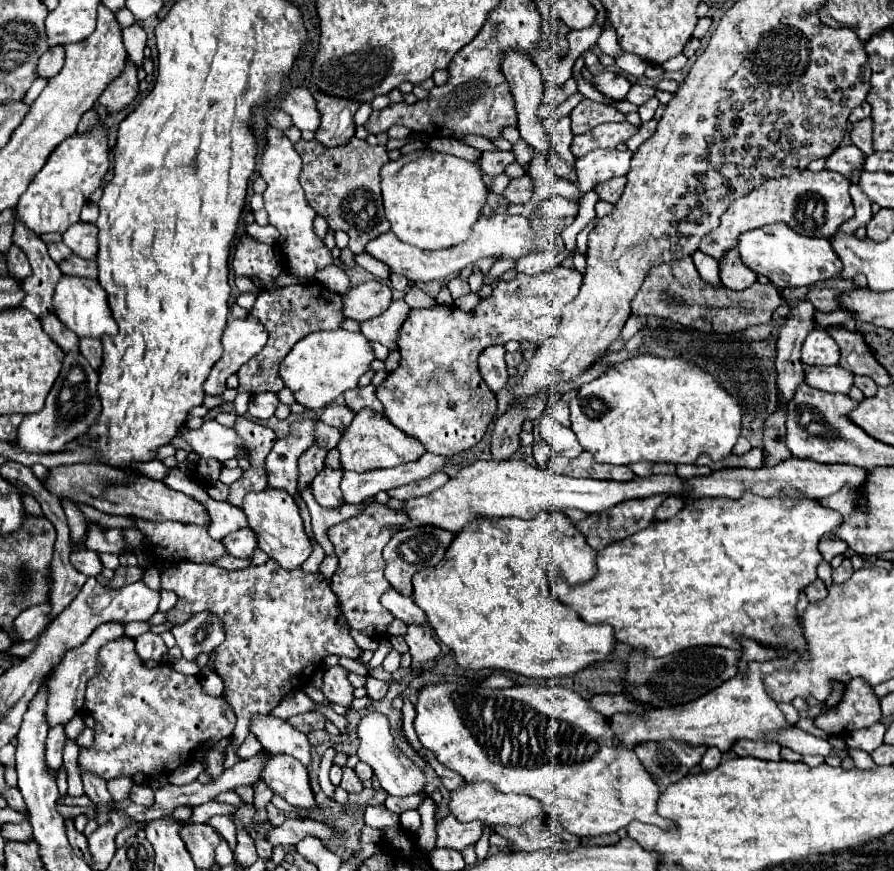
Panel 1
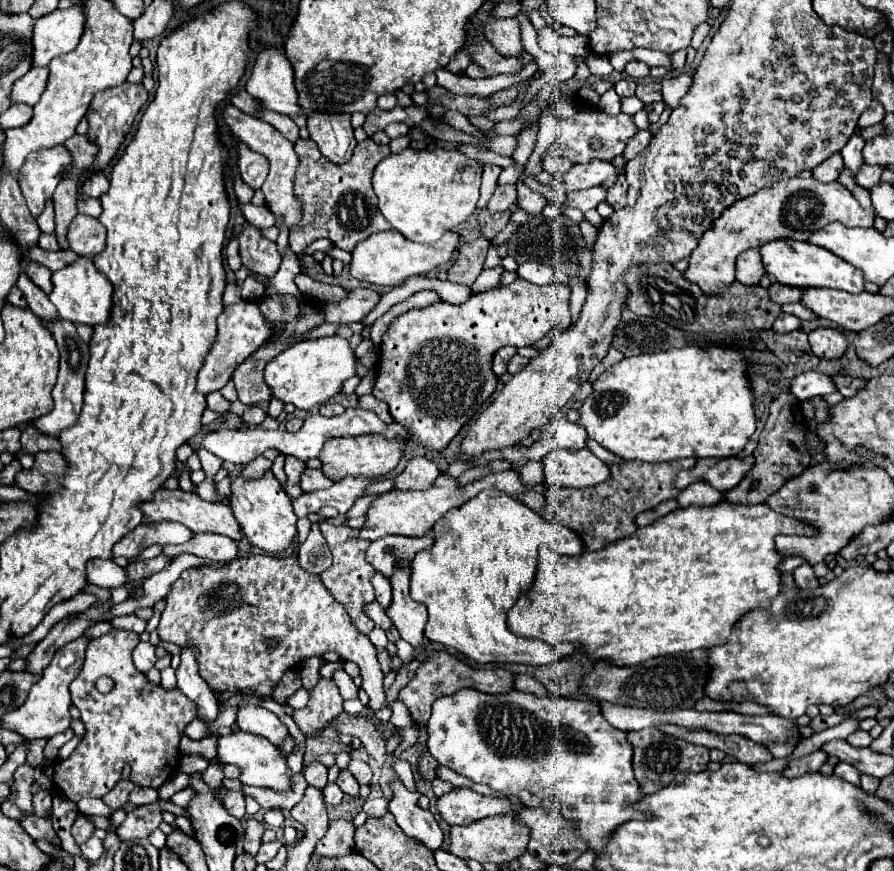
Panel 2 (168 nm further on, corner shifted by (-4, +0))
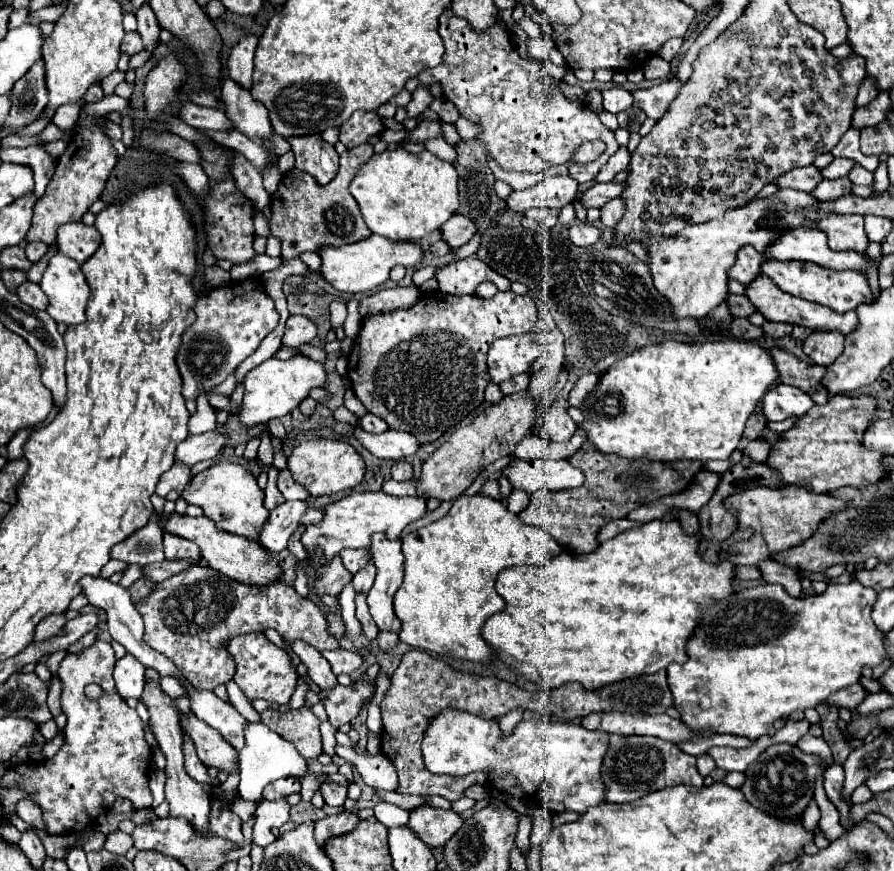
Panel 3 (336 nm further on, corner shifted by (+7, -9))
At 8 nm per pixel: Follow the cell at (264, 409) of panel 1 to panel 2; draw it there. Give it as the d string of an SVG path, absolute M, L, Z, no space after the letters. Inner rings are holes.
M249 406L249 408L247 408L239 418L241 418L243 424L259 426L259 424L265 420L265 412L263 412L259 406Z

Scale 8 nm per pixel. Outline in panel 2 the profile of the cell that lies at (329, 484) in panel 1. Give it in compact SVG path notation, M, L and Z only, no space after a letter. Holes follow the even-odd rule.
M307 468L305 474L301 474L301 490L303 492L311 492L311 490L321 490L321 488L329 488L333 482L329 478L325 478L325 474L321 470L311 470Z

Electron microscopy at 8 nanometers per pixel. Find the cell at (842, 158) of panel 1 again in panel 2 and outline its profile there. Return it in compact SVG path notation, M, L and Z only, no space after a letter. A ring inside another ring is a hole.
M833 154L825 162L821 162L821 166L815 166L815 170L811 174L819 182L833 182L839 178L841 170L843 170L843 158L841 158L841 154Z

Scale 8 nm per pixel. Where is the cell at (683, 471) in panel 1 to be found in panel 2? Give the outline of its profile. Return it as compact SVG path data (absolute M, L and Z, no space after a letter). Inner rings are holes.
M695 482L691 486L687 486L683 492L679 492L677 496L679 506L687 508L687 506L715 506L721 502L721 492L713 490L709 484L705 482Z

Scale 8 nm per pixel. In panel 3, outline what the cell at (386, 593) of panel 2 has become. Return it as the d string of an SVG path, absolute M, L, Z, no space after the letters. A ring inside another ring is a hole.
M370 561L368 567L364 567L362 571L358 571L352 579L352 587L358 591L358 593L368 593L372 583L374 583L374 577L376 577L376 567L374 563Z

